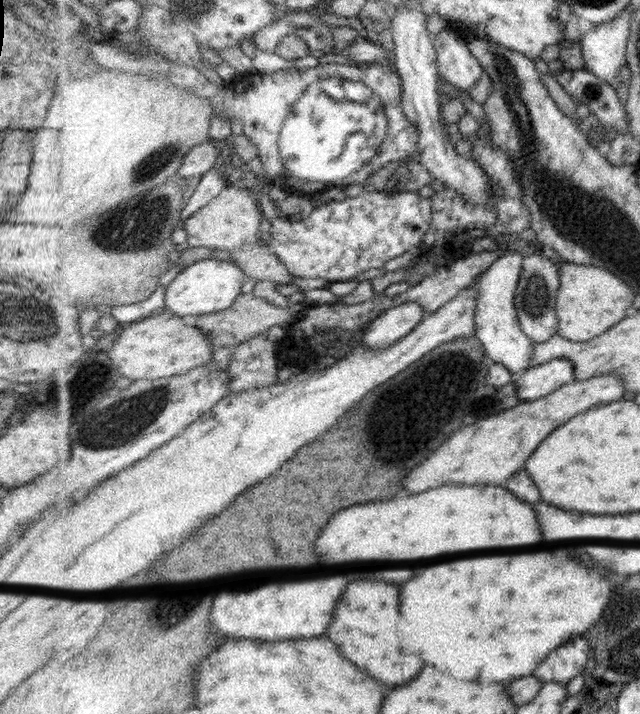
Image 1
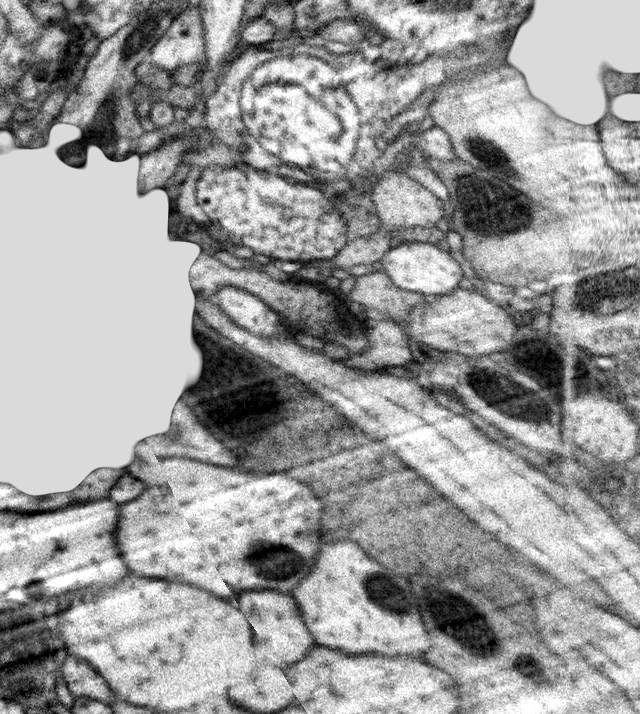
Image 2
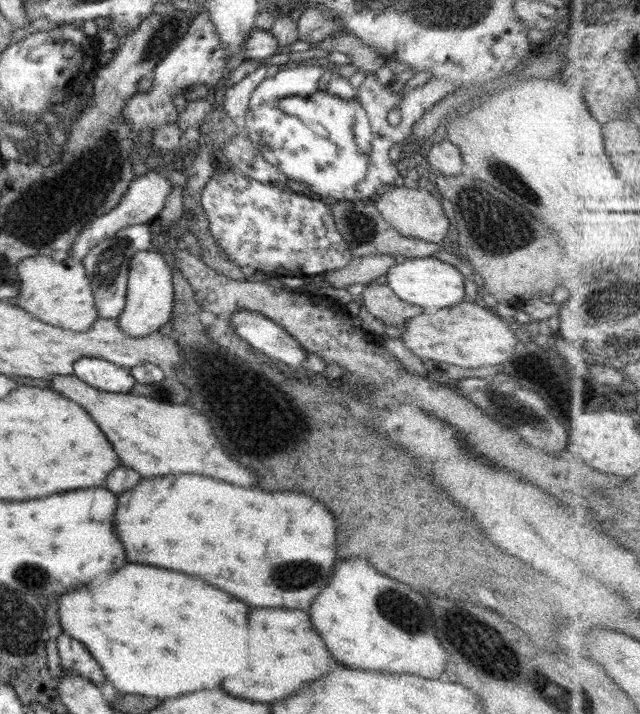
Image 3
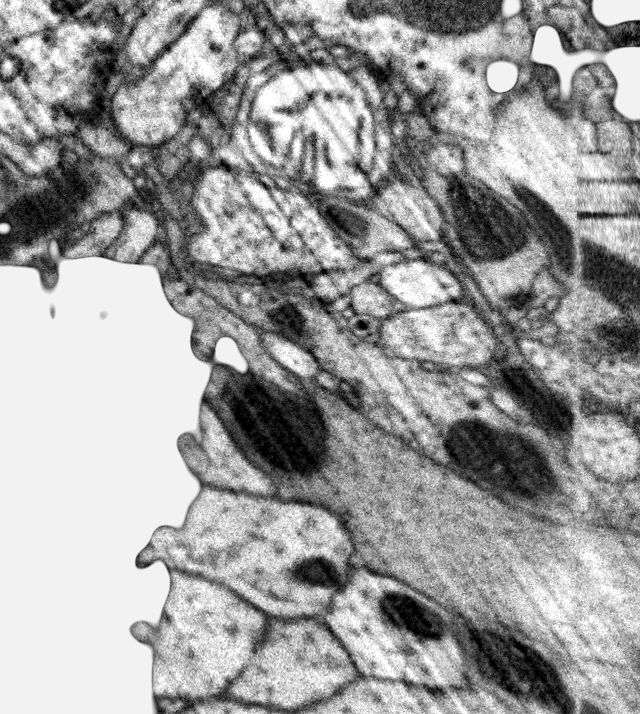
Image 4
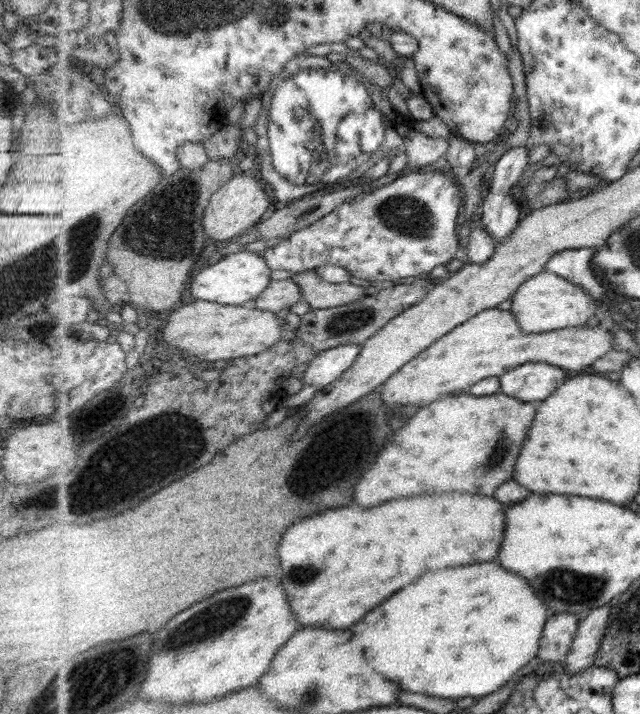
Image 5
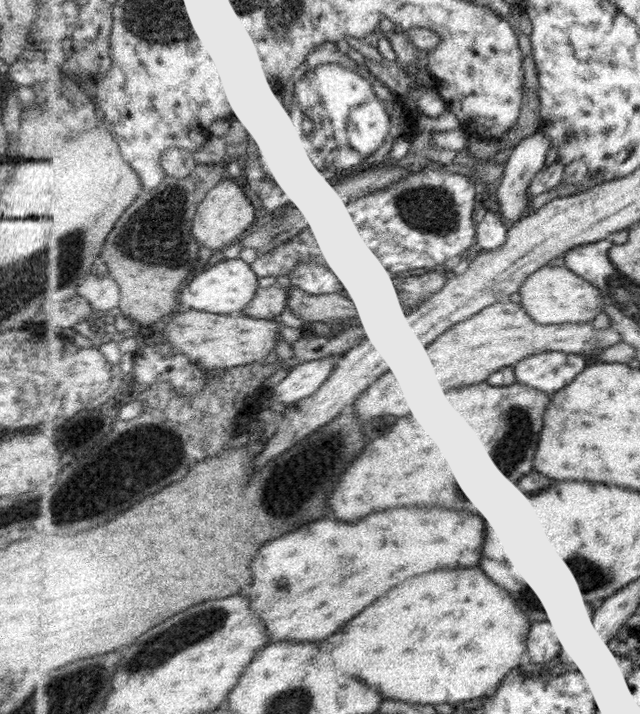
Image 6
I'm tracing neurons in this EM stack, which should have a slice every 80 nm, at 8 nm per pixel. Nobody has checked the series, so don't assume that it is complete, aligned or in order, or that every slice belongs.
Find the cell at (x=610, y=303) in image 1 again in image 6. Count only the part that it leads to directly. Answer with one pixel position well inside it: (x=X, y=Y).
(x=557, y=296)

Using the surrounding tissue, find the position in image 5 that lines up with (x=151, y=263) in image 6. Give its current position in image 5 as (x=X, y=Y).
(x=163, y=256)

